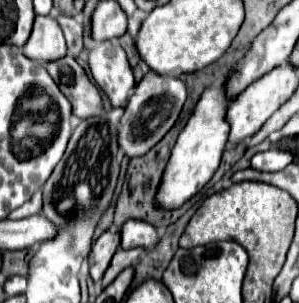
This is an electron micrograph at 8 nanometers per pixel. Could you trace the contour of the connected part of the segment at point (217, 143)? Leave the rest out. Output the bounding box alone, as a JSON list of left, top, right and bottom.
[155,88,229,210]

